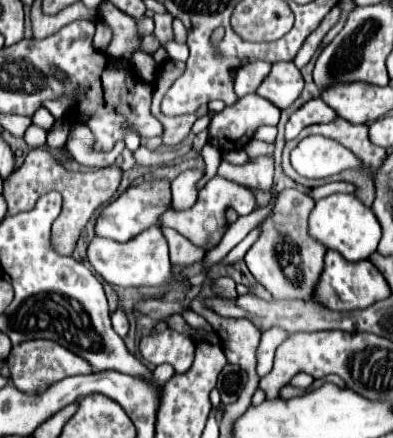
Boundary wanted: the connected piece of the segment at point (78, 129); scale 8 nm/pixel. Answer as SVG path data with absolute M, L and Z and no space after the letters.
M75 125L69 133L69 139L67 139L67 149L69 153L73 155L73 159L77 163L83 163L83 165L93 165L93 167L109 167L115 163L115 159L121 155L123 149L125 149L125 143L123 140L119 141L113 151L100 151L95 152L91 150L93 147L93 135L91 131L85 127L85 125Z

